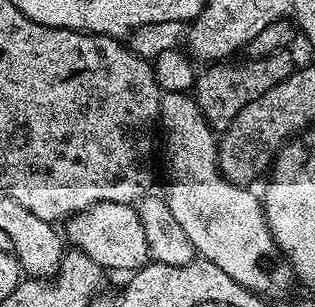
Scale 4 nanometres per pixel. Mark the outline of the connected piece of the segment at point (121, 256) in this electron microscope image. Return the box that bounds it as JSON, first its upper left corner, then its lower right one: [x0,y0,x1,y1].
[63,203,150,273]

